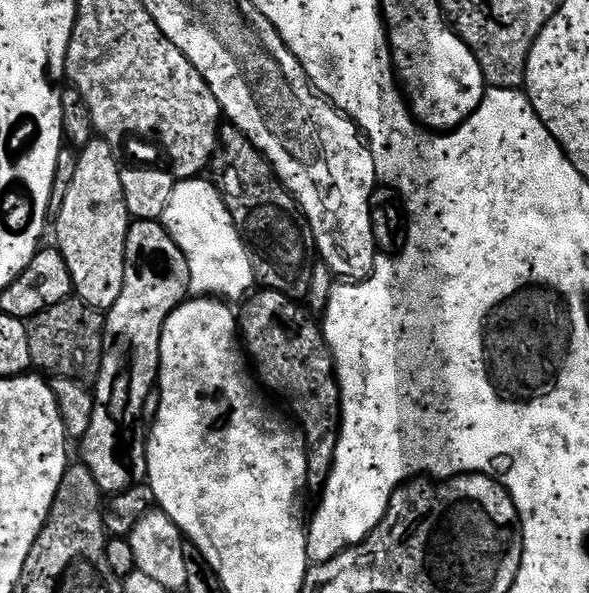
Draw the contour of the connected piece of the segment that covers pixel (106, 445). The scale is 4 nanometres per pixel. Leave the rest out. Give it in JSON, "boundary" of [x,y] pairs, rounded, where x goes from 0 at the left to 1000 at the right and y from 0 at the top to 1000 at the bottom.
{"boundary":[[[224,371],[217,381],[214,395],[214,469],[207,476],[207,496],[200,496],[200,509],[194,509],[190,519],[182,521],[177,533],[177,602],[173,604],[173,624],[170,634],[163,639],[160,649],[160,666],[163,669],[163,683],[160,685],[160,705],[153,712],[153,725],[143,734],[139,754],[143,754],[143,769],[139,779],[160,799],[160,806],[166,813],[171,831],[188,833],[205,830],[207,826],[221,826],[221,820],[246,815],[251,808],[251,750],[248,747],[248,715],[238,707],[244,702],[244,686],[251,681],[251,666],[260,666],[261,656],[267,653],[272,639],[272,572],[275,570],[275,556],[282,536],[290,526],[323,499],[323,449],[316,442],[316,428],[309,428],[309,422],[302,422],[302,415],[295,408],[295,401],[289,401],[289,395],[280,388],[272,371]]]}

